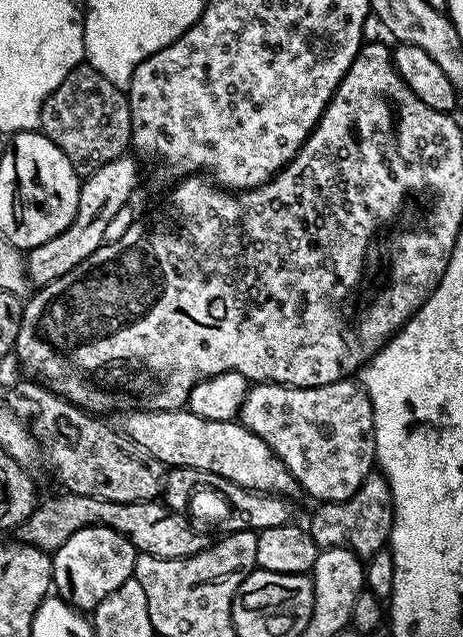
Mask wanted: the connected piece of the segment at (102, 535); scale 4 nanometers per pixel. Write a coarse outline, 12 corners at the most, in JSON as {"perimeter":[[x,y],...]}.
{"perimeter":[[82,528],[52,554],[55,593],[91,612],[133,577],[114,528]]}

